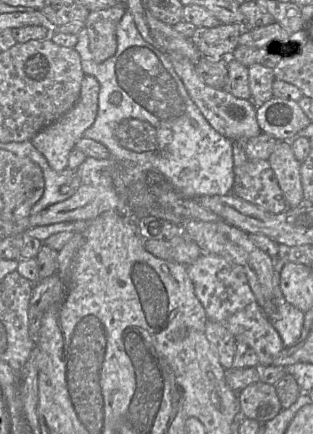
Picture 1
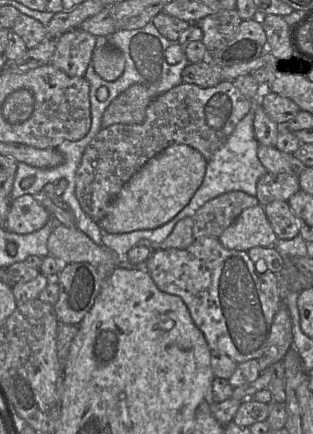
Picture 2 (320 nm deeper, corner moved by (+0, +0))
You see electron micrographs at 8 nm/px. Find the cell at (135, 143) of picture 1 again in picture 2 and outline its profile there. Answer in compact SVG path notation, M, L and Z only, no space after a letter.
M223 80L215 87L210 88L201 88L195 84L181 83L180 85L172 88L171 90L156 96L148 105L146 109L145 119L140 124L113 124L109 127L102 128L100 131L93 137L91 142L86 147L81 163L76 172L76 185L75 185L75 195L77 200L80 203L83 211L96 223L105 216L107 213L108 207L111 205L113 200L119 194L123 186L131 179L131 177L139 171L145 163L162 152L164 149L172 145L188 145L197 151L199 151L202 156L208 161L213 154L220 149L227 141L231 133L233 132L236 125L245 117L246 114L252 109L252 100L244 96L231 81Z

